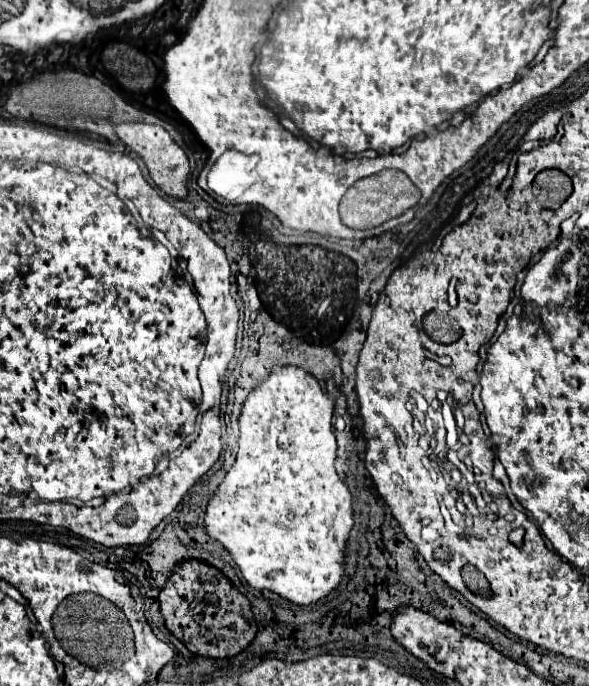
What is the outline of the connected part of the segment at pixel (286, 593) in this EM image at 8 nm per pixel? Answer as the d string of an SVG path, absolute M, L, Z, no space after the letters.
M298 366L274 368L242 404L236 464L210 498L204 516L206 534L230 552L248 586L270 590L298 606L310 606L340 586L348 538L354 526L352 494L334 468L338 446L332 430L332 414L334 400L310 372Z

